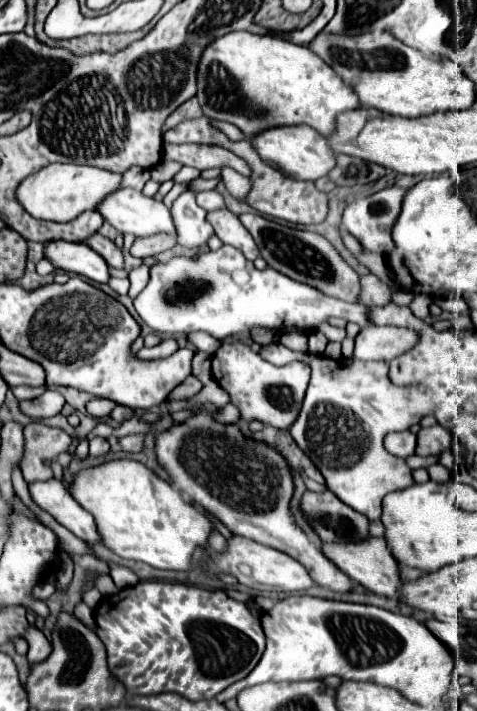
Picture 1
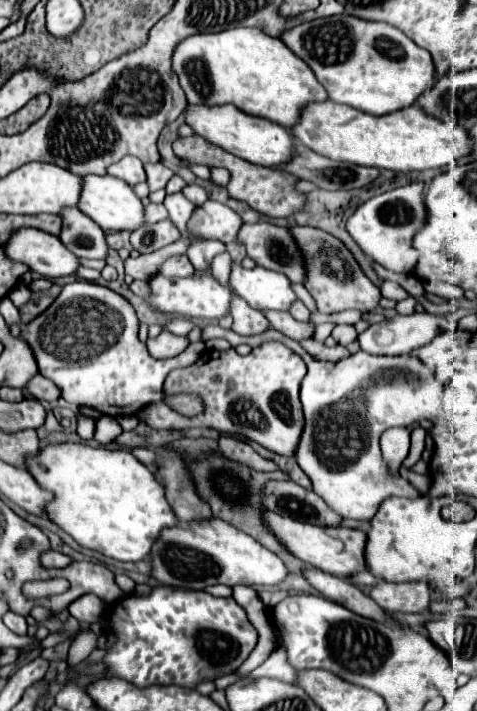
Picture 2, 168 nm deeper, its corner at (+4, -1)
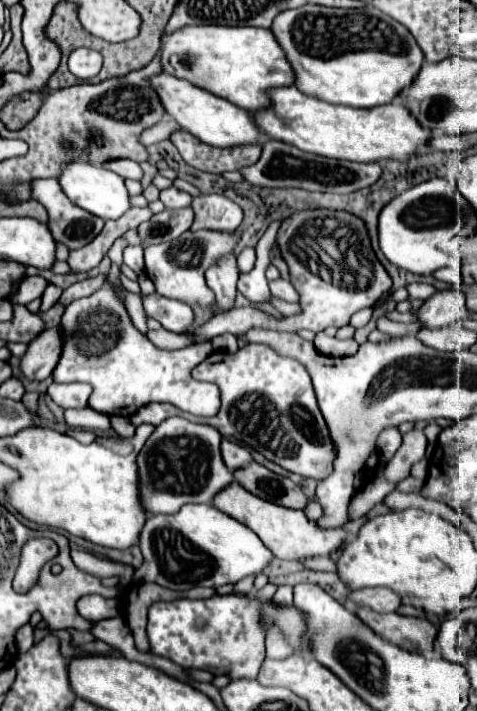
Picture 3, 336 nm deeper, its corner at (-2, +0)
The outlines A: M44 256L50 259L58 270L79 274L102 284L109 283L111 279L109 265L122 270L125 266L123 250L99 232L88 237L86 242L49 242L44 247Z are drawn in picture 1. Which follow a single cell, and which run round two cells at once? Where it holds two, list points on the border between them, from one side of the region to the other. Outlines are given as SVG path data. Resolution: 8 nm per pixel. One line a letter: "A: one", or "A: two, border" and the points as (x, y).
A: two, border (85, 244), (88, 244), (108, 265)

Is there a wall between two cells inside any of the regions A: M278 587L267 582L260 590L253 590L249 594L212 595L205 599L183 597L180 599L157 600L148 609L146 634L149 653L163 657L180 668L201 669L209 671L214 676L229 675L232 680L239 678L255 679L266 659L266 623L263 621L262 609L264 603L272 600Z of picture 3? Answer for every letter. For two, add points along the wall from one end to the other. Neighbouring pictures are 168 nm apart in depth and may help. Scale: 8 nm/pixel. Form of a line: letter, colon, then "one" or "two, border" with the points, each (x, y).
A: one

